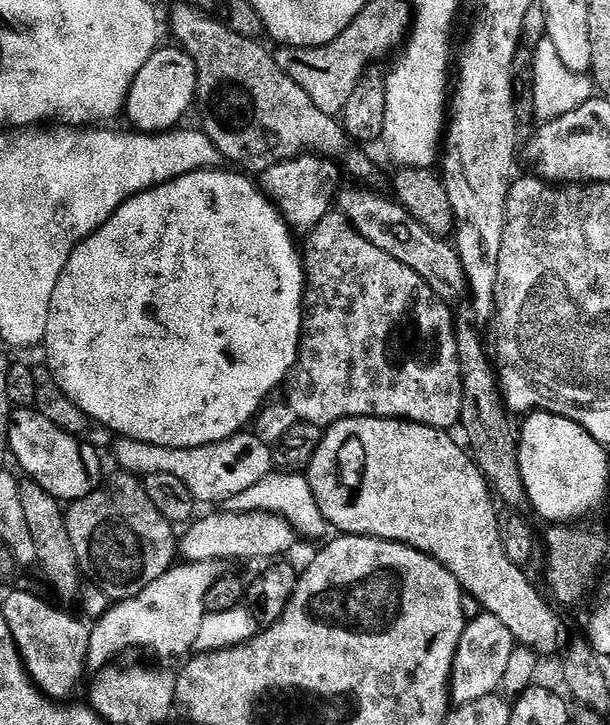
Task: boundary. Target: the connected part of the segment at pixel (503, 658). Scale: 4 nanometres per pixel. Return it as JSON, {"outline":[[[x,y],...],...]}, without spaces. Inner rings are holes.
{"outline":[[[482,612],[479,617],[465,625],[462,638],[452,659],[449,697],[458,706],[472,704],[488,695],[493,695],[503,683],[503,676],[508,668],[516,643],[510,630],[502,625],[498,618]]]}

